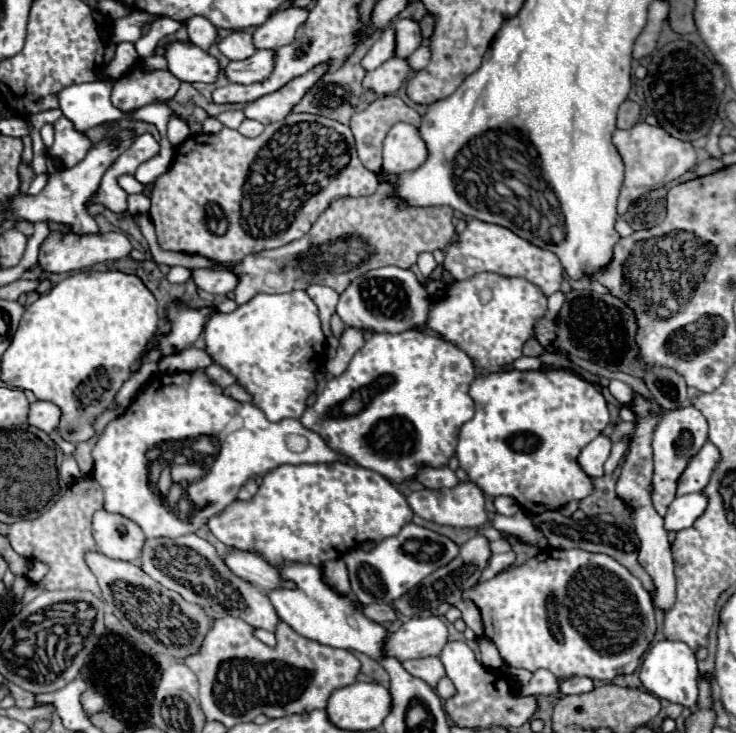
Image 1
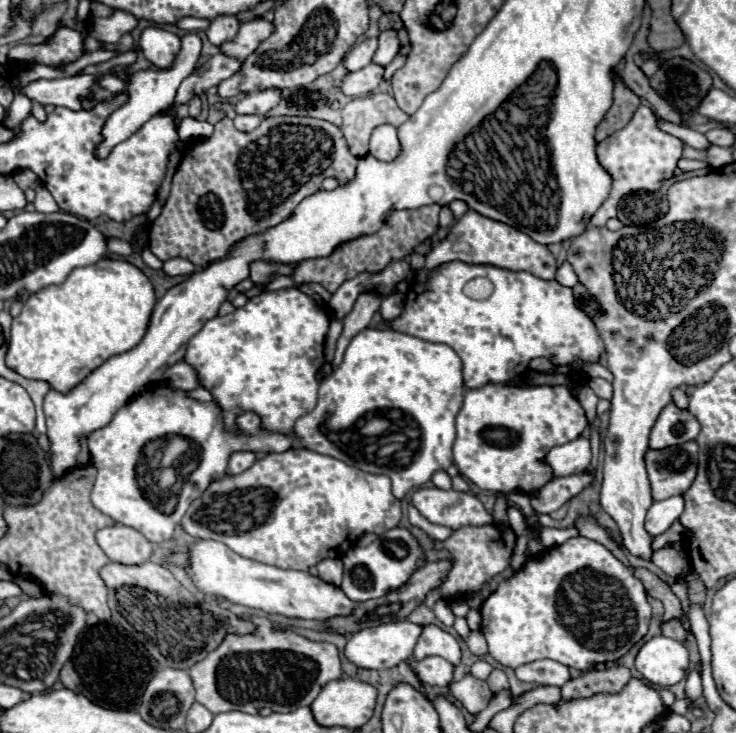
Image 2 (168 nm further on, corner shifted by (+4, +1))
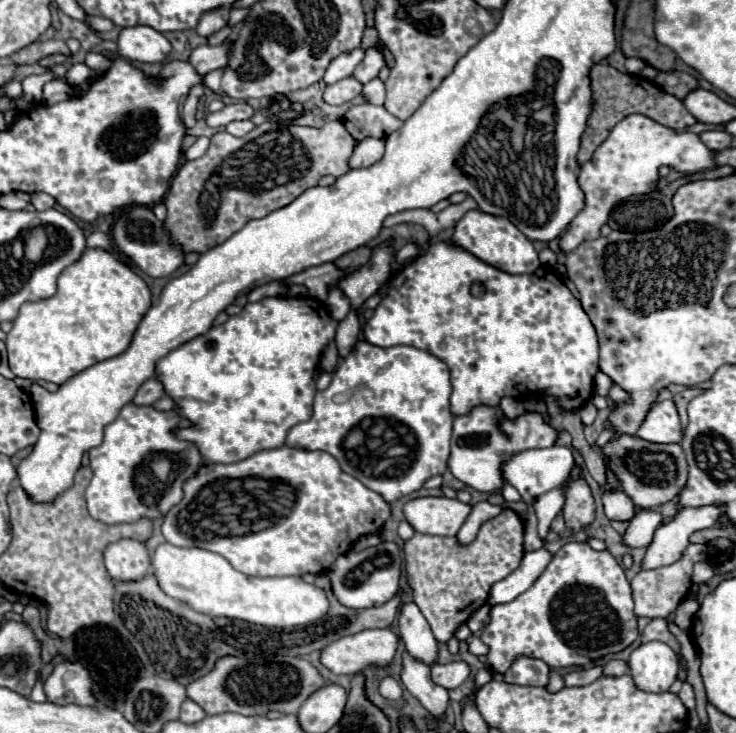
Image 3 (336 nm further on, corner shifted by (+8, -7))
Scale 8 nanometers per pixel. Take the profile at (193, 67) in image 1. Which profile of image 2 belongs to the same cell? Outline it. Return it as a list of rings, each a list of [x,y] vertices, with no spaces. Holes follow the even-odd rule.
[[[150,26],[140,36],[140,50],[158,68],[172,68],[172,60],[180,52],[180,38],[168,30]]]

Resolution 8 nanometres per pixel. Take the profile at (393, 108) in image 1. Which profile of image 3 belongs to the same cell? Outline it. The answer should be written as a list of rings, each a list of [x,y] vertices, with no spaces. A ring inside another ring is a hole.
[[[356,104],[344,114],[344,126],[352,134],[356,142],[374,136],[374,138],[386,138],[394,130],[398,130],[404,122],[392,116],[384,106],[374,104]]]

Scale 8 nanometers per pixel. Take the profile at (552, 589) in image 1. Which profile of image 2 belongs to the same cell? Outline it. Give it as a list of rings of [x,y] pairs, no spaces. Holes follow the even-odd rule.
[[[570,538],[566,540],[564,544],[560,546],[554,546],[552,550],[540,554],[540,556],[534,556],[534,558],[528,558],[526,564],[510,578],[502,580],[500,586],[496,588],[496,592],[492,592],[486,602],[482,604],[480,608],[480,614],[482,614],[482,634],[486,636],[488,640],[488,652],[490,656],[504,664],[504,666],[510,666],[510,668],[518,668],[520,664],[530,664],[530,662],[536,662],[536,660],[544,660],[544,658],[550,658],[550,660],[556,660],[568,668],[576,668],[580,672],[586,672],[590,668],[594,668],[596,664],[606,664],[606,662],[616,662],[618,658],[622,658],[638,640],[642,640],[642,636],[648,632],[648,624],[650,624],[650,616],[652,616],[652,608],[648,604],[648,596],[644,592],[644,586],[638,578],[634,578],[632,574],[632,568],[626,568],[618,558],[614,558],[614,554],[610,550],[606,550],[602,544],[594,542],[594,540],[588,540],[588,538]]]

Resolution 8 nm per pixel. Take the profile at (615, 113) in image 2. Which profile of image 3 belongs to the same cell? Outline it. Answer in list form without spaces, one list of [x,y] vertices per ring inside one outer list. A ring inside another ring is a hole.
[[[600,62],[600,64],[594,64],[592,66],[592,72],[590,72],[590,86],[592,86],[592,112],[588,116],[588,124],[586,124],[586,130],[580,138],[580,152],[576,154],[576,160],[578,164],[584,164],[592,158],[594,150],[606,140],[608,132],[620,122],[624,120],[626,116],[630,114],[642,114],[642,116],[648,116],[656,122],[660,122],[662,126],[668,126],[672,130],[684,130],[684,128],[690,128],[696,118],[684,108],[684,104],[674,98],[674,96],[668,96],[668,92],[664,92],[660,86],[656,86],[654,82],[646,80],[646,78],[638,78],[638,76],[632,76],[632,74],[624,74],[624,72],[618,72],[616,68],[612,68],[610,64],[606,62]]]

